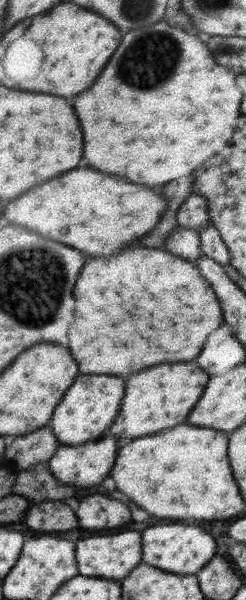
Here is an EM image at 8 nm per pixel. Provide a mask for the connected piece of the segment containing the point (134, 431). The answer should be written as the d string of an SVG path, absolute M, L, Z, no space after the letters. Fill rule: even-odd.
M166 363L162 367L140 371L126 383L126 403L122 403L122 411L118 413L118 419L114 421L114 427L110 427L110 431L124 445L132 443L136 437L144 437L184 423L194 405L200 401L208 381L210 375L196 363Z

